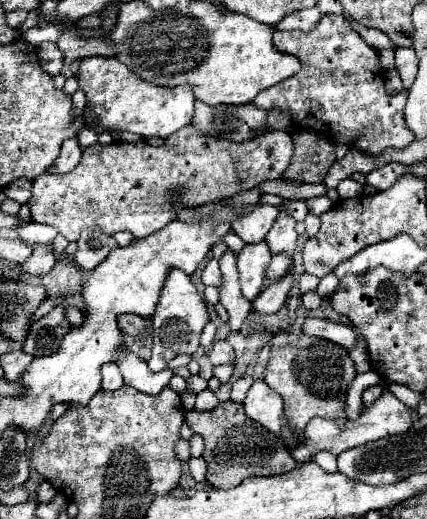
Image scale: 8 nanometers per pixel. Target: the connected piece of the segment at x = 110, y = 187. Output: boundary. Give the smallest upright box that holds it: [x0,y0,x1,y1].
[27,110,293,242]

